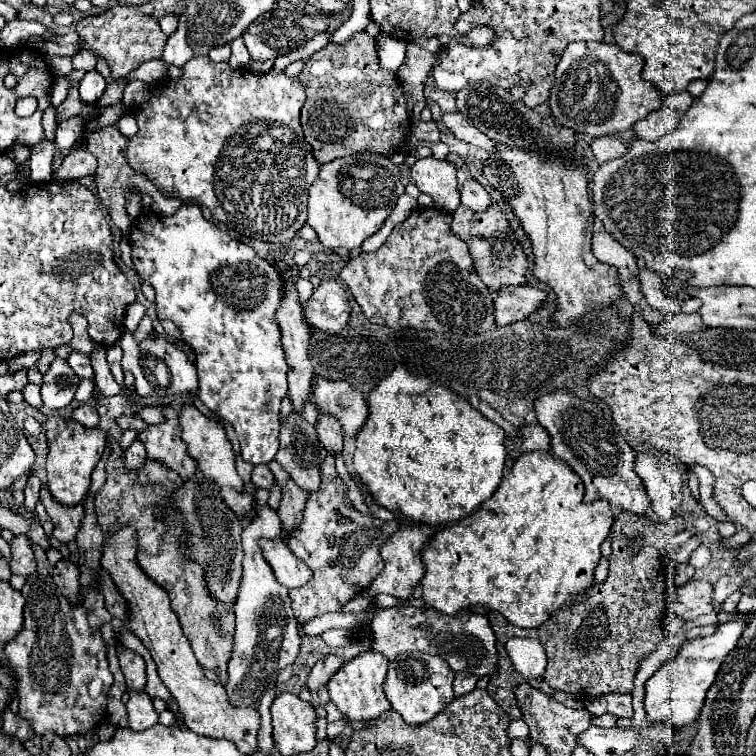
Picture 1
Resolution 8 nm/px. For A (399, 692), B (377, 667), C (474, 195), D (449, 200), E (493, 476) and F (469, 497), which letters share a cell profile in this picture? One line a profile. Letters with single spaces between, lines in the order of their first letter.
A
B
C
D
E F

